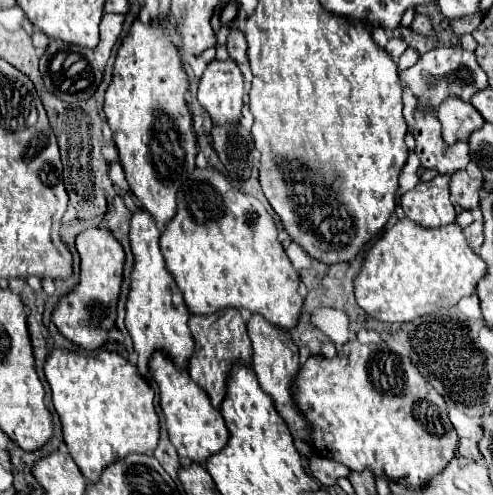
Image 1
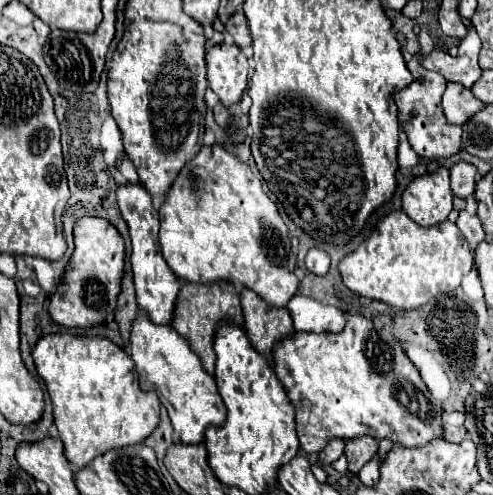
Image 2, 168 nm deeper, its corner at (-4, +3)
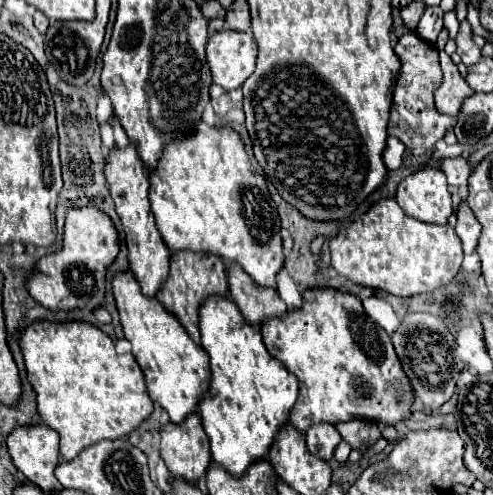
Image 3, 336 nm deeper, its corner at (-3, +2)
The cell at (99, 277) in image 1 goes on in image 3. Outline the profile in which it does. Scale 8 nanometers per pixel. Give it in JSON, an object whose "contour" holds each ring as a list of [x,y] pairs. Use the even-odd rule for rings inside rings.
{"contour":[[[94,207],[68,211],[64,225],[64,249],[38,261],[36,275],[28,281],[30,295],[50,311],[102,307],[106,295],[106,269],[120,253],[118,233],[106,213]]]}

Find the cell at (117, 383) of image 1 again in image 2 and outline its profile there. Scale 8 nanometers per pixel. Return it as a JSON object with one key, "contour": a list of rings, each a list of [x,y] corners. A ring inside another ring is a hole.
{"contour":[[[47,334],[39,338],[31,354],[53,402],[65,458],[75,470],[107,450],[143,442],[157,428],[161,406],[157,394],[139,388],[133,360],[109,338]]]}

